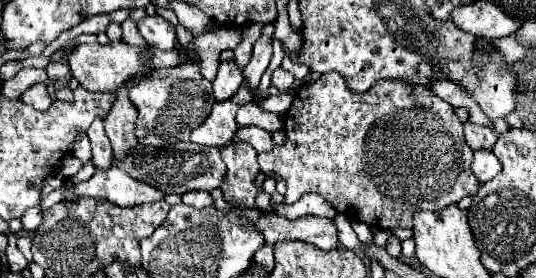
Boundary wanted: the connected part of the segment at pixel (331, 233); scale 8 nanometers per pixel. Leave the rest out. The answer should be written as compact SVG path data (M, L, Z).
M261 216L257 220L257 230L263 232L265 244L275 244L279 240L303 240L325 252L337 250L337 226L325 216L305 216L299 220L287 220L283 216Z

